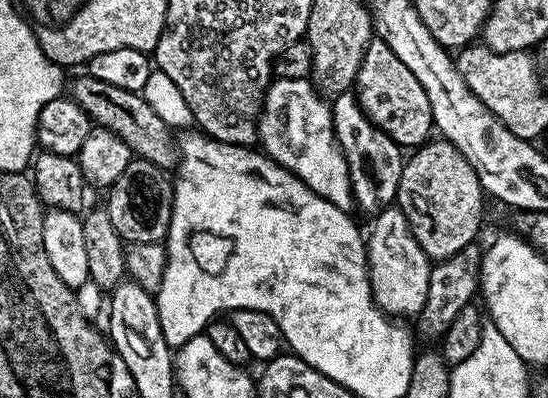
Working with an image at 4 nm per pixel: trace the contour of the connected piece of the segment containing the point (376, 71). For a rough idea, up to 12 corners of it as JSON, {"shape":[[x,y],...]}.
{"shape":[[384,40],[370,42],[354,91],[401,148],[434,132],[430,98]]}

